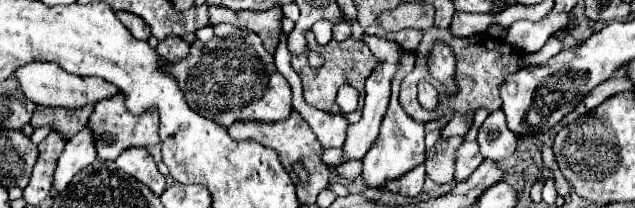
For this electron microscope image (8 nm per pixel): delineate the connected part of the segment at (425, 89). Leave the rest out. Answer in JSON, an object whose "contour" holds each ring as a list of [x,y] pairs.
{"contour":[[[421,81],[418,85],[418,100],[429,111],[436,109],[439,103],[436,89],[426,81]]]}

